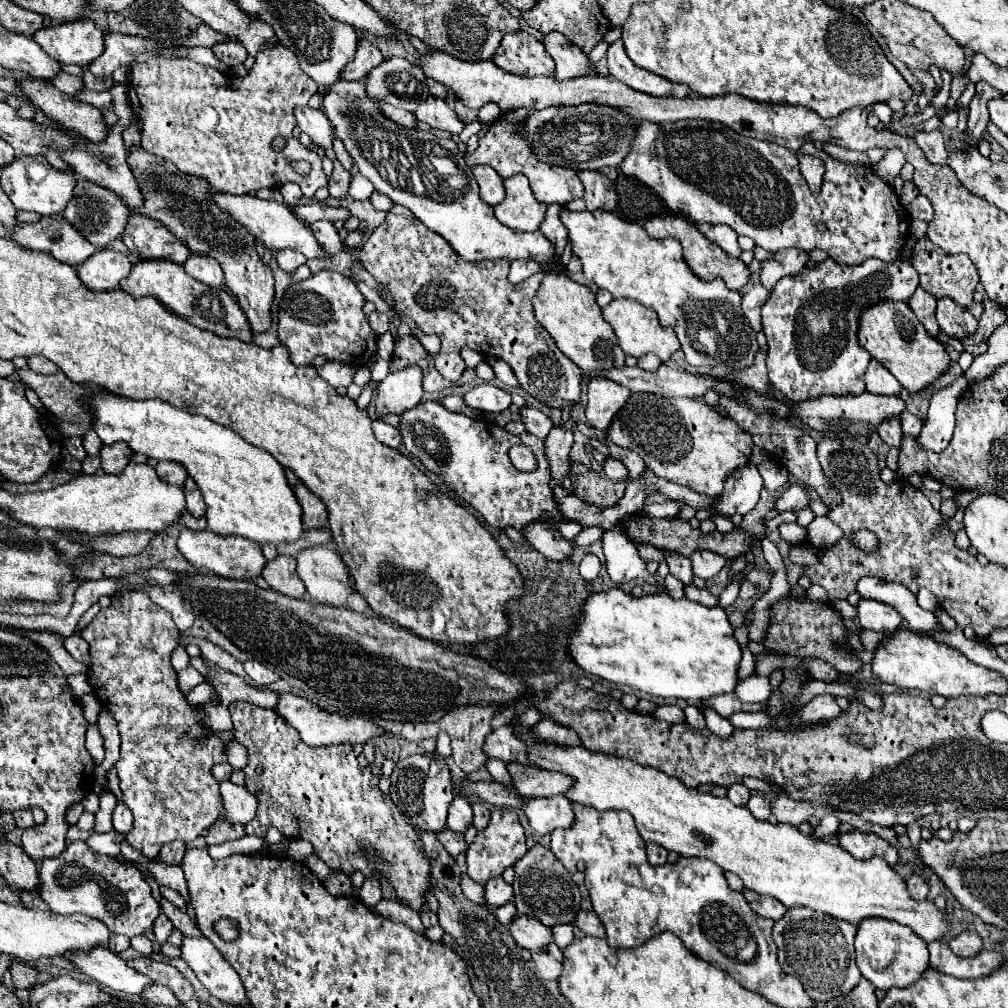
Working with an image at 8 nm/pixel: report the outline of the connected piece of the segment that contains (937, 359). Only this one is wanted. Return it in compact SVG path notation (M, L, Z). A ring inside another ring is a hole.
M886 301L870 307L860 317L858 339L860 345L876 361L880 361L910 395L924 391L950 369L950 355L946 353L944 345L928 335L924 325L920 325L920 321L912 315L912 309L904 303Z

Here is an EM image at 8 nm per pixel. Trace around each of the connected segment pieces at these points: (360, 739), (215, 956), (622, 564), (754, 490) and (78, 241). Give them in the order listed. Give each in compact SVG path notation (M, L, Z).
M280 693L280 701L276 705L276 713L282 715L286 719L288 725L292 725L304 743L308 745L332 745L332 743L348 743L348 745L364 745L370 739L376 739L380 735L384 735L384 731L376 725L372 725L370 721L362 719L362 717L346 717L346 715L338 715L338 713L330 713L318 705L314 705L312 701L292 695L292 693Z
M182 937L180 949L182 959L214 997L230 1005L248 1005L238 973L206 937Z
M620 527L606 529L600 541L606 557L606 569L614 585L620 587L636 579L642 579L646 583L654 581L654 577L646 569L646 561L640 557L638 549L628 541Z
M754 465L736 469L726 479L724 493L718 497L716 509L728 517L732 517L736 513L746 515L756 507L762 487L764 487L764 481L760 479L760 473Z
M64 215L42 217L36 225L22 223L14 233L12 239L26 249L32 251L46 251L56 261L68 263L78 267L82 261L92 257L98 247L92 247L66 219Z

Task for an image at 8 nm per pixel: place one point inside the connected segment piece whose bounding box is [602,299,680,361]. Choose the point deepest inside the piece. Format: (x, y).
(637, 329)

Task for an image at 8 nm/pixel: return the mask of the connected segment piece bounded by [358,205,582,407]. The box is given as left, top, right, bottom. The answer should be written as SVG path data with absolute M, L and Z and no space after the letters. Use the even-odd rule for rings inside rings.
M394 205L384 223L378 225L358 253L364 269L392 295L392 309L410 317L426 335L436 333L442 341L440 353L434 357L436 369L444 379L456 383L466 363L460 351L474 349L486 357L504 359L516 373L520 387L548 407L578 403L582 371L564 357L550 335L534 319L532 297L538 291L544 273L512 285L508 281L510 263L498 261L462 261L446 239L428 231L420 219L406 207Z

